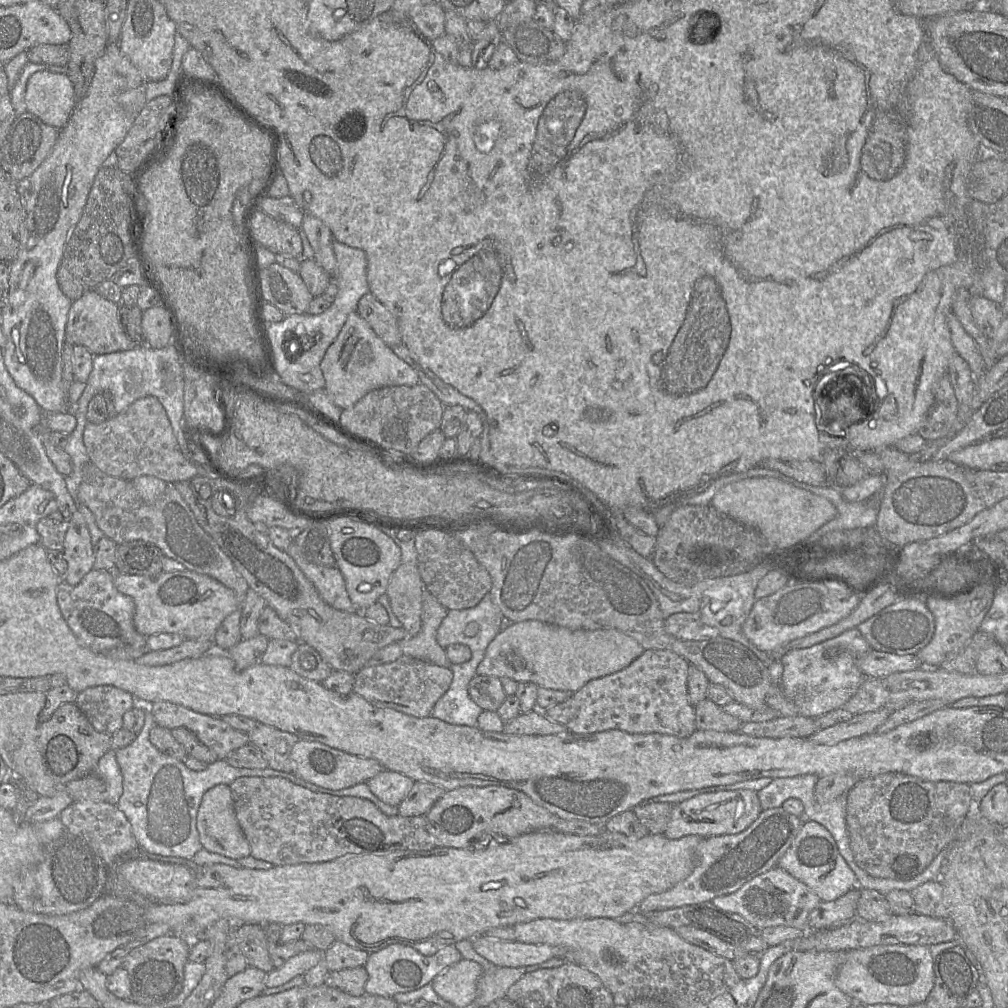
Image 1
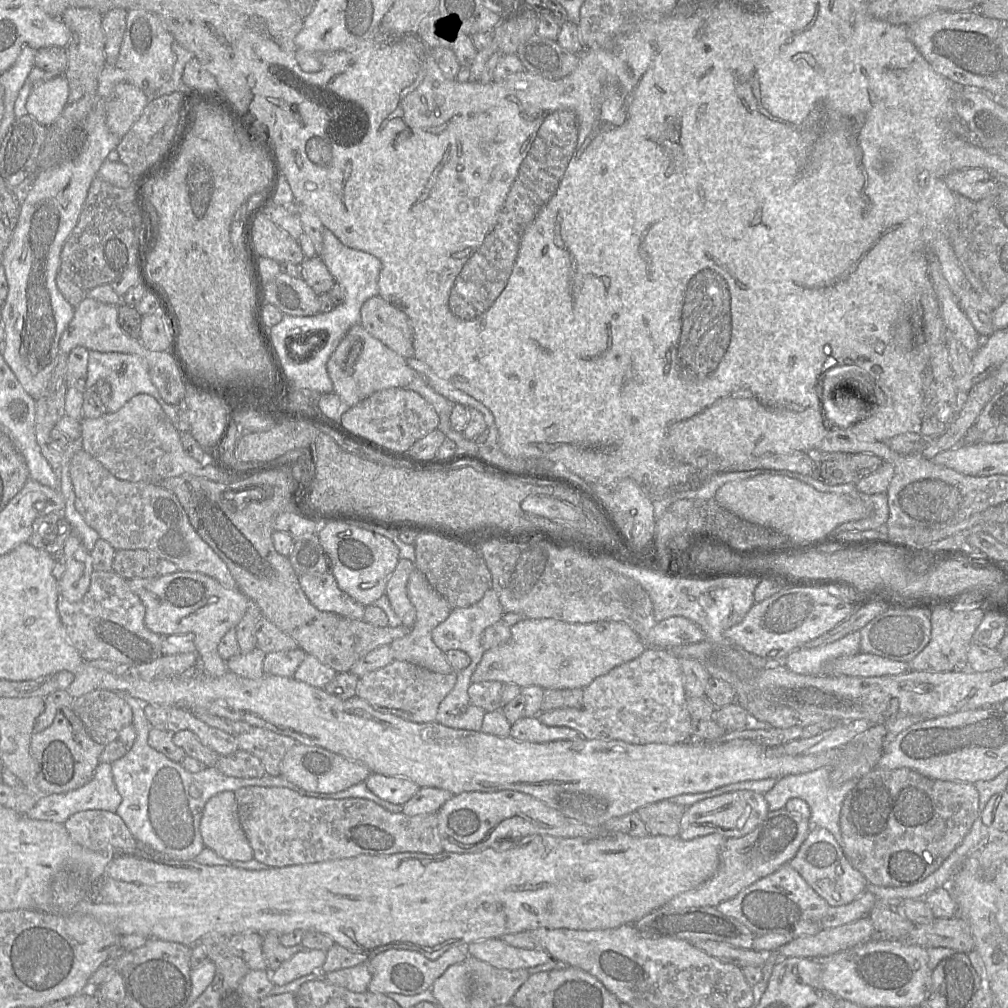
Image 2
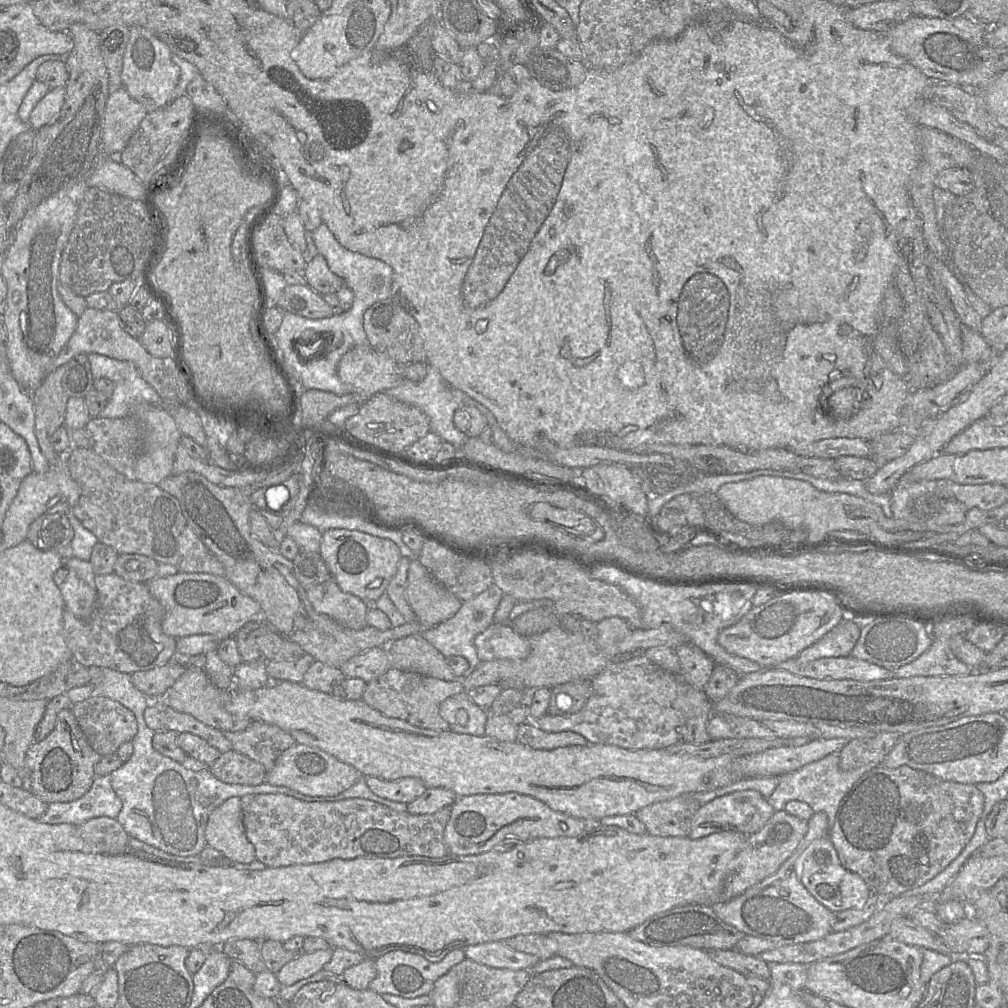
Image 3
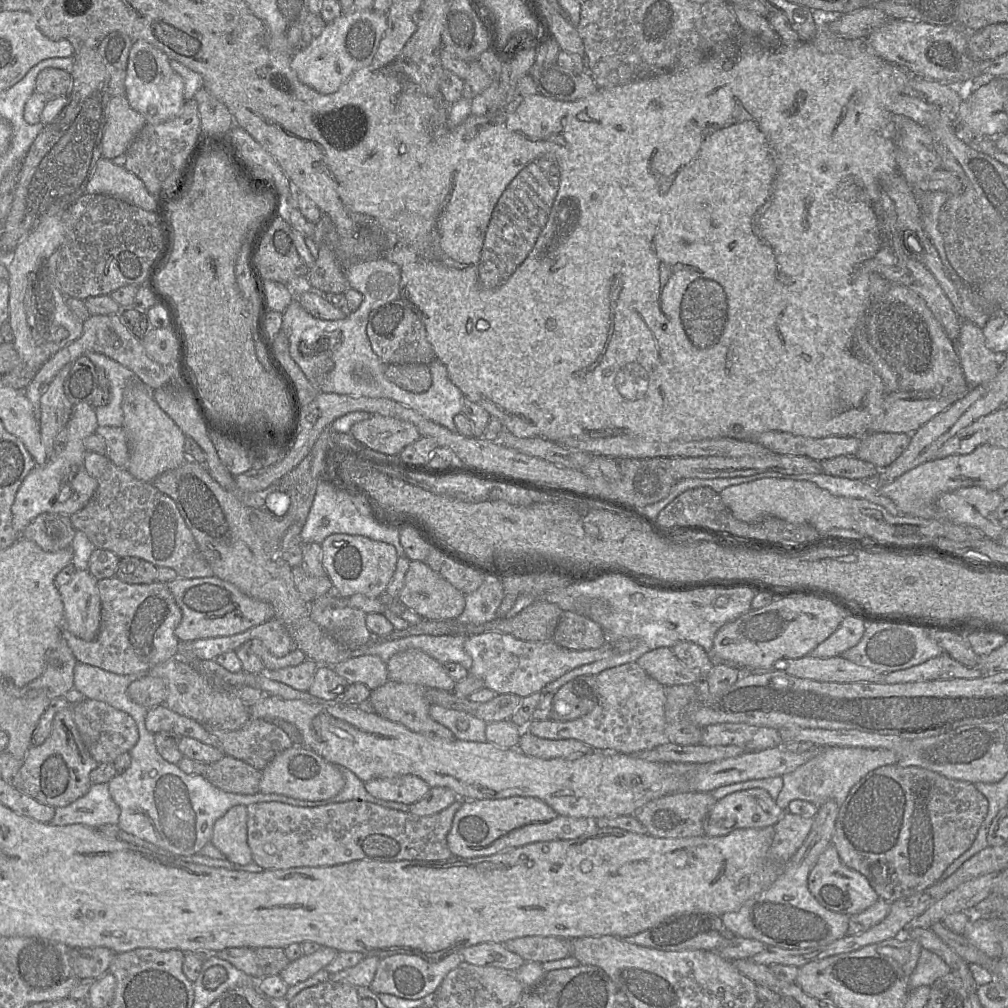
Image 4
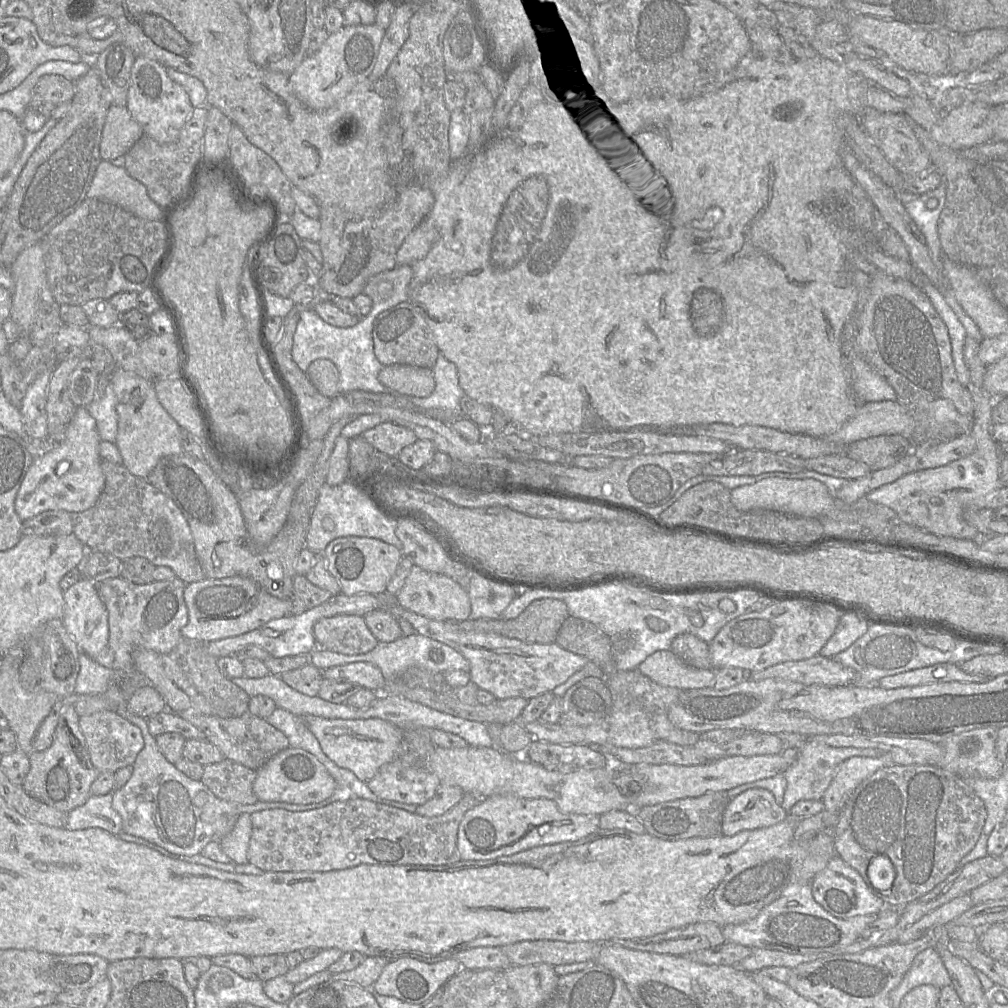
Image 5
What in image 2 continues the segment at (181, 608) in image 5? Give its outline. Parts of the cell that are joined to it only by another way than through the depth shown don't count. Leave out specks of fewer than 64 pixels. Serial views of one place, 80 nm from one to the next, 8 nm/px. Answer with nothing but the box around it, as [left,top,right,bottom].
[57,570,163,667]

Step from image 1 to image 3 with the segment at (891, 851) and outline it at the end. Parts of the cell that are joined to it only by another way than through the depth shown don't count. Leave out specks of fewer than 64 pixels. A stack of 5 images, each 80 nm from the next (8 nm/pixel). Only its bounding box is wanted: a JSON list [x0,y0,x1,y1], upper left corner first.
[829,764,984,901]

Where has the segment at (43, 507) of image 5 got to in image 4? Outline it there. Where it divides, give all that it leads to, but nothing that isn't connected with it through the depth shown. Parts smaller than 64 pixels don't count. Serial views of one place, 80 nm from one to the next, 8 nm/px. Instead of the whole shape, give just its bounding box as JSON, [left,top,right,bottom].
[12,403,98,534]

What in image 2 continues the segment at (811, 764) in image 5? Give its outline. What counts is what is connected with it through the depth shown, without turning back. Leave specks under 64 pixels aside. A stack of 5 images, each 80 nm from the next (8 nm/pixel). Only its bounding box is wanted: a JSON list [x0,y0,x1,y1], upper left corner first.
[763,766,859,848]

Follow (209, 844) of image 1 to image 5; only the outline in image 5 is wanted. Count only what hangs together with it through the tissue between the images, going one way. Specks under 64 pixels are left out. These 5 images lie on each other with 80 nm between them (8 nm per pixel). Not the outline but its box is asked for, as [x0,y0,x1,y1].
[220,813,252,864]

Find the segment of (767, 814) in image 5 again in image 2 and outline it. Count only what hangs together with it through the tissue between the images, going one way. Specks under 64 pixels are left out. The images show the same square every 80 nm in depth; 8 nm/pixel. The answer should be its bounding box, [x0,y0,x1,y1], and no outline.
[678,790,769,840]

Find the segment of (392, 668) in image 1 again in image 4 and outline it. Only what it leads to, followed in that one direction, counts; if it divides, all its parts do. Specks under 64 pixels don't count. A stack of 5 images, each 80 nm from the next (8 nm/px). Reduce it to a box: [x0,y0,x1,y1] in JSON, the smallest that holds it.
[368,680,456,740]

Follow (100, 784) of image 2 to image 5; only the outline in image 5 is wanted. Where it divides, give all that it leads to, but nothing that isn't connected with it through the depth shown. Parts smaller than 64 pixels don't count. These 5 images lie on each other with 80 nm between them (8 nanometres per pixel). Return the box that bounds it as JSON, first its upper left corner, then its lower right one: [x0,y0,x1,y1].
[67,794,122,836]

